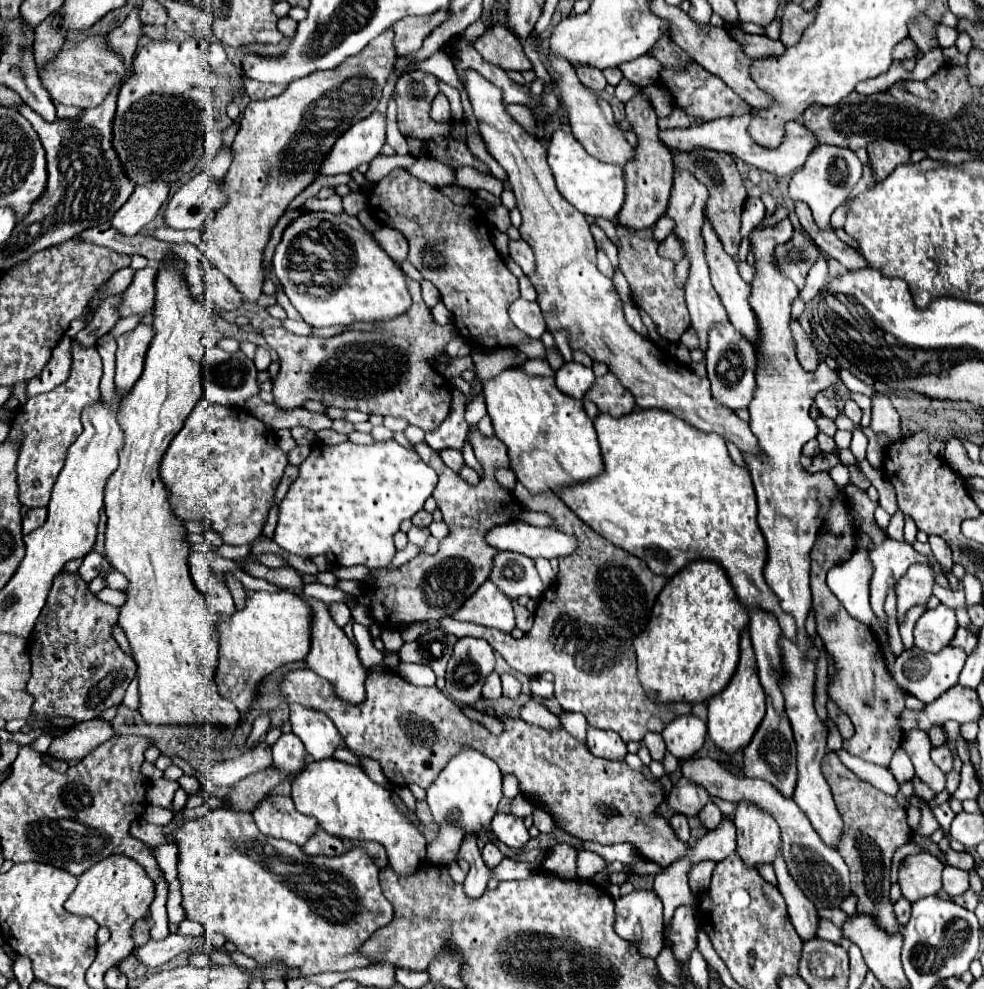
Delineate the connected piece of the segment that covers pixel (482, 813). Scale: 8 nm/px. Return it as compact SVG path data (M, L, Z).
M463 745L459 753L447 763L447 767L433 781L433 785L427 789L427 803L431 807L435 821L441 827L437 839L427 845L427 859L431 863L455 861L461 839L467 833L479 833L481 827L489 827L501 797L503 797L501 771L497 763L491 761L487 755L479 753L477 749Z

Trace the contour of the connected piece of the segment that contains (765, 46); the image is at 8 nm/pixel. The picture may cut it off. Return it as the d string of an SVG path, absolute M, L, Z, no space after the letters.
M727 27L727 31L743 43L743 51L749 57L779 57L785 53L785 47L781 41L773 41L767 35L749 35L743 33L739 27Z

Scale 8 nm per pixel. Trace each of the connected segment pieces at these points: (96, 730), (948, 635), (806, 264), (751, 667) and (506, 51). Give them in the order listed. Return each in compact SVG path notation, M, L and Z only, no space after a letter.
M95 719L89 723L79 723L61 739L61 743L51 743L49 755L61 759L61 761L71 761L71 759L83 759L89 751L99 747L101 743L109 741L115 735L115 729L109 721Z
M939 605L935 609L927 609L917 625L915 625L915 647L927 653L939 653L947 647L957 631L957 617L955 611Z
M795 233L795 237L785 243L783 247L775 247L773 257L775 265L781 271L783 277L791 279L799 289L805 287L805 277L809 267L813 265L813 259L817 259L821 253L815 249L807 237Z
M743 631L741 635L741 659L733 679L721 693L713 695L707 701L707 709L709 709L709 717L707 717L709 739L713 741L717 749L721 749L727 755L735 755L737 751L745 749L751 743L751 737L765 715L765 691L757 677L757 665L755 665L755 655L751 649L749 631Z
M495 27L487 31L483 37L477 39L475 49L493 65L501 69L513 69L513 71L531 71L533 65L527 59L521 41L511 33L505 31L505 27Z

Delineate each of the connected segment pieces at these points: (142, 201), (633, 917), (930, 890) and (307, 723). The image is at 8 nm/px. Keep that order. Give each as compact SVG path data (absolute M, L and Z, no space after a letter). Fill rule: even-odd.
M151 181L147 185L135 187L129 201L113 215L111 225L121 235L127 237L137 235L147 223L151 223L157 217L167 195L169 195L169 187L161 181Z
M633 891L615 901L615 931L637 943L639 951L657 957L663 949L663 907L655 891Z
M917 853L905 857L899 869L899 885L903 897L913 903L923 897L937 895L941 891L943 867L945 865L929 853Z
M291 707L291 727L313 759L329 759L337 749L346 748L333 721L321 711Z

